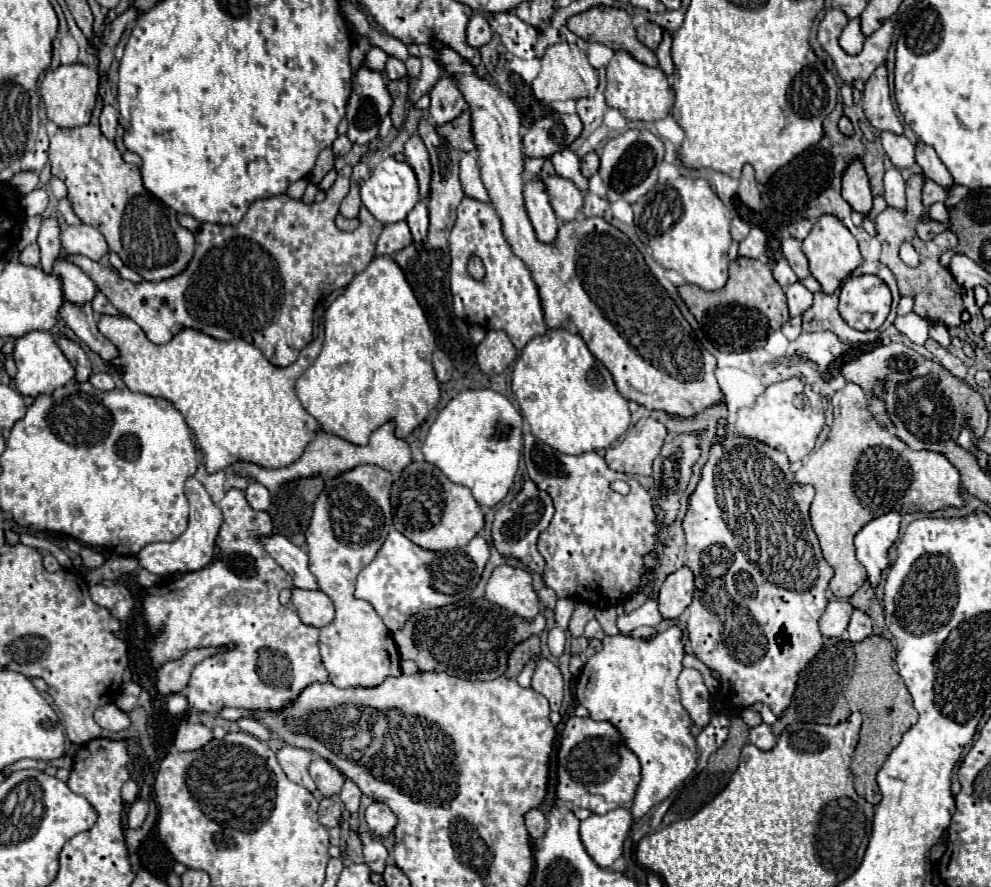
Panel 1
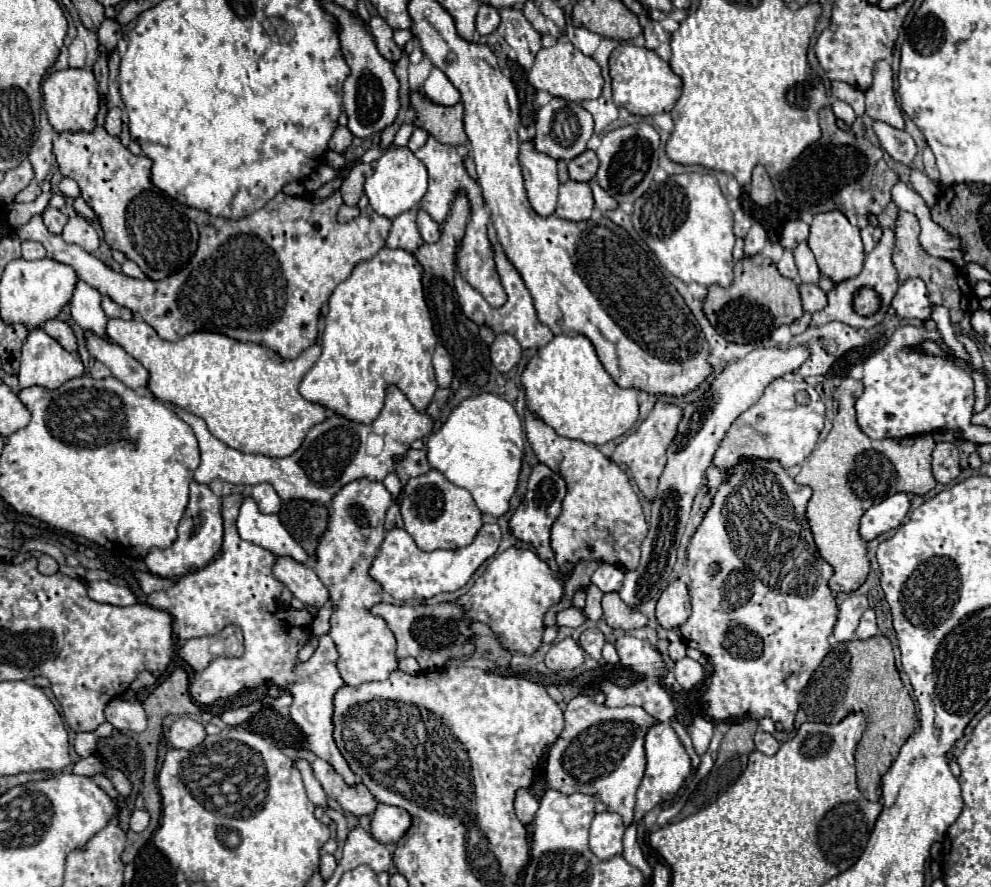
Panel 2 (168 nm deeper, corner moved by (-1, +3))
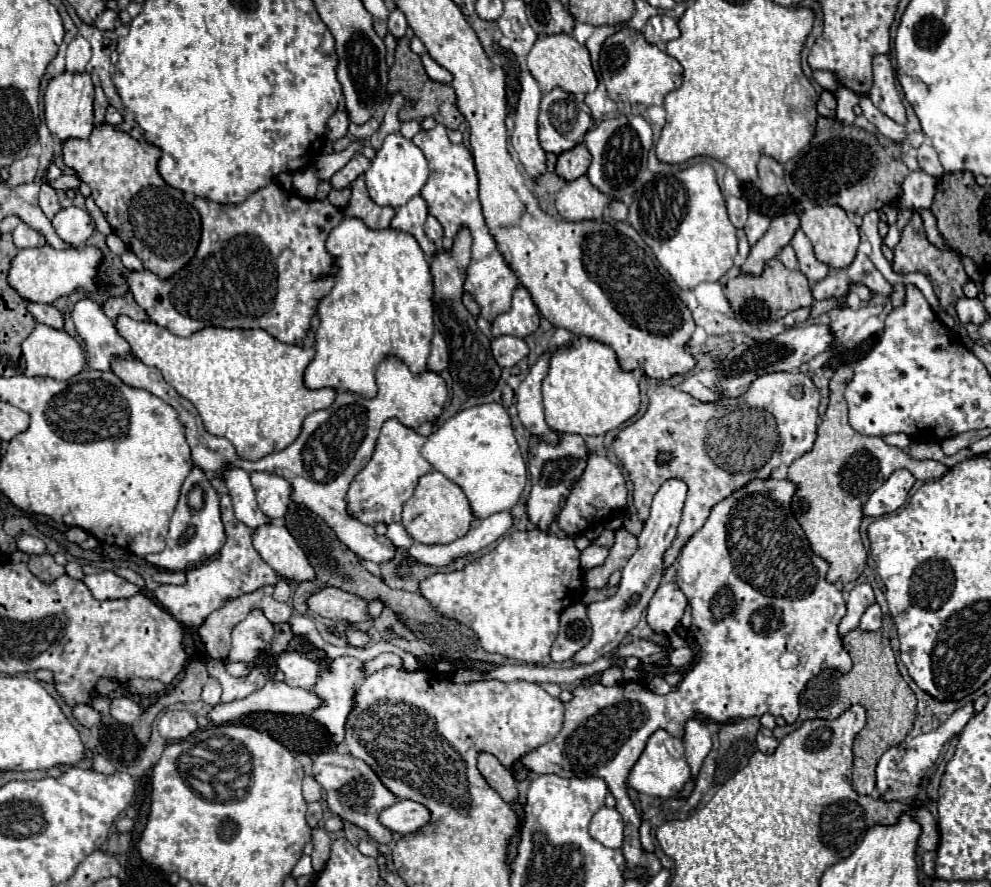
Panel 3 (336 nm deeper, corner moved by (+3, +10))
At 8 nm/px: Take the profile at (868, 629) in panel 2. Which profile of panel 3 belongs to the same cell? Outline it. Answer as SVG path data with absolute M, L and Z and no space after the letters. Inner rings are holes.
M870 604L866 608L866 612L862 614L860 620L860 628L862 630L878 630L880 628L880 620L882 620L882 610L878 604Z

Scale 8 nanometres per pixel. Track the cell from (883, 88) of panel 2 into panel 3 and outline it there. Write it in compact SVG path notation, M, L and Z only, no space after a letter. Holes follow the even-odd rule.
M886 54L874 56L872 68L874 68L874 84L866 96L888 118L892 118L898 124L906 124L906 110L904 110L900 94L896 90L894 68L890 64L890 58Z

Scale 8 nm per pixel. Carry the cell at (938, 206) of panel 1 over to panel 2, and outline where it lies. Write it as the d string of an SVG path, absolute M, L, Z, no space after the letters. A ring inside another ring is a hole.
M912 167L912 171L910 171L910 183L912 183L912 187L924 197L924 201L926 201L930 207L936 205L936 199L938 199L940 189L938 189L938 185L934 185L934 183L926 177L926 173L922 173L922 171L918 171L918 169Z

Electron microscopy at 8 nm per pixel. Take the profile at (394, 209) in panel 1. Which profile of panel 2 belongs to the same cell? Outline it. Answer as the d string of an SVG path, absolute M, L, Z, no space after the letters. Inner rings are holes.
M388 147L386 153L378 159L374 175L364 185L366 195L370 199L370 207L388 219L398 217L404 211L410 211L414 205L420 203L428 189L428 171L426 165L408 149L408 147Z

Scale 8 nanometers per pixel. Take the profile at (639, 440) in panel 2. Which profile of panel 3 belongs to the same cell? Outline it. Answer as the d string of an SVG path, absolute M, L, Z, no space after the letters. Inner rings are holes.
M774 372L774 374L760 376L750 384L750 390L746 394L738 398L724 398L724 400L718 400L716 404L696 404L696 400L690 398L690 394L678 392L676 388L666 386L666 384L650 386L648 398L650 398L650 404L648 404L646 414L634 424L618 432L618 436L614 438L612 450L622 462L622 466L626 468L634 484L634 506L638 508L640 520L648 518L650 502L666 478L682 478L688 484L688 498L684 504L682 522L678 526L676 540L664 558L666 568L674 562L674 558L678 556L686 540L704 526L714 504L730 496L730 492L736 490L738 486L744 486L746 482L750 482L750 478L768 478L778 466L782 464L790 466L802 454L812 450L812 444L816 438L820 392L814 386L814 382L802 372ZM660 452L670 452L672 458L660 462L658 460Z

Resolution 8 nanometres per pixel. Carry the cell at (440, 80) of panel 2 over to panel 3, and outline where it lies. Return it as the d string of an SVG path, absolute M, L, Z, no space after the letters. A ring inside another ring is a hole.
M422 54L422 64L424 64L424 70L426 74L434 80L434 82L440 82L440 84L450 84L452 82L452 74L442 68L440 64L436 64L428 54Z

